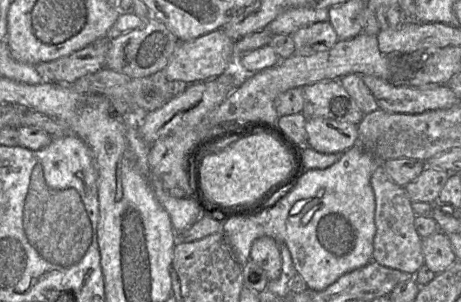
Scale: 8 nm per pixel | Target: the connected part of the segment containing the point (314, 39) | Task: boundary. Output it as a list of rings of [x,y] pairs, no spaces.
[[[329,21],[301,27],[292,34],[292,37],[295,44],[295,53],[305,56],[327,51],[339,40]]]

